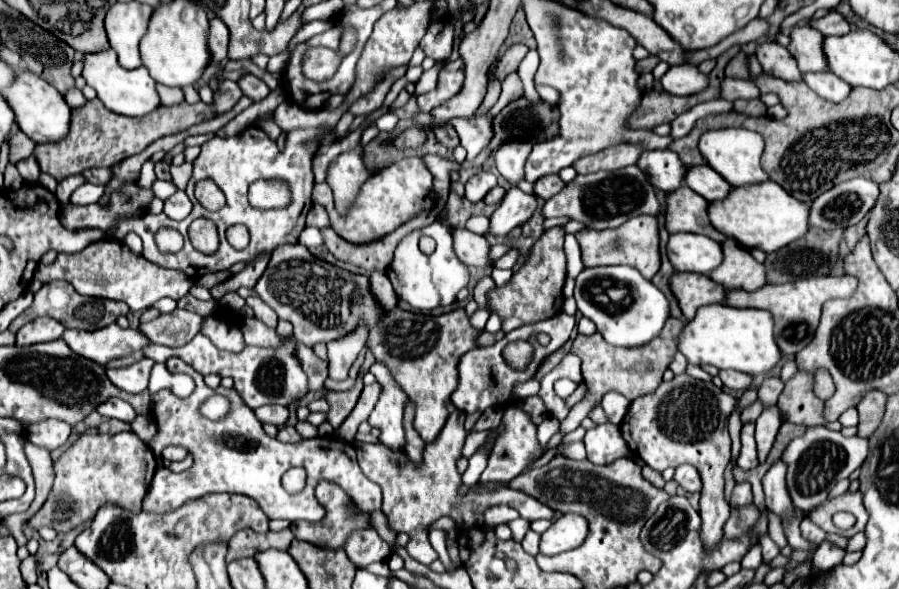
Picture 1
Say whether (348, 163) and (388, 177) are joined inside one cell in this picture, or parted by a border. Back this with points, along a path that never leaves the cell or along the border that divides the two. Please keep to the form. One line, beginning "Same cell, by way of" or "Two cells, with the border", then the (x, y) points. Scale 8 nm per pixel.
Two cells, with the border (351, 206), (356, 202), (363, 184), (367, 181), (367, 178), (370, 178), (370, 175)

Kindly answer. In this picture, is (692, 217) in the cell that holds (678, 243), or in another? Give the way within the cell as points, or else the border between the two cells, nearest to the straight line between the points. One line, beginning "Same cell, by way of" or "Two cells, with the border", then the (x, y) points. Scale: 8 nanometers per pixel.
Two cells, with the border (670, 235), (678, 234), (681, 232), (693, 233), (712, 238), (714, 241), (721, 243)

